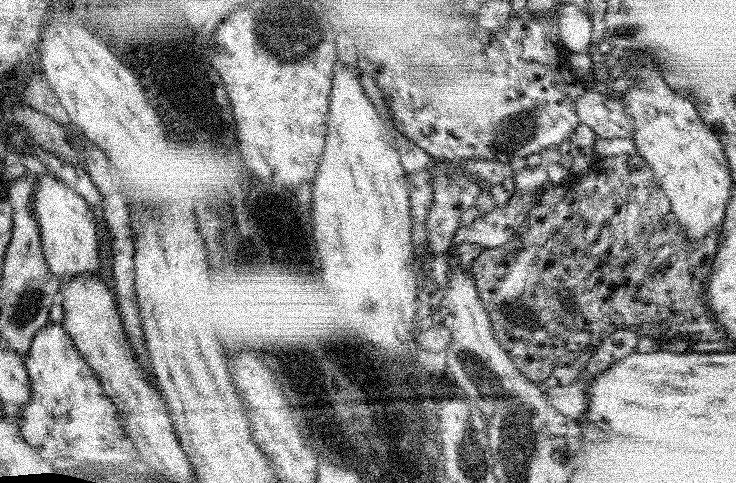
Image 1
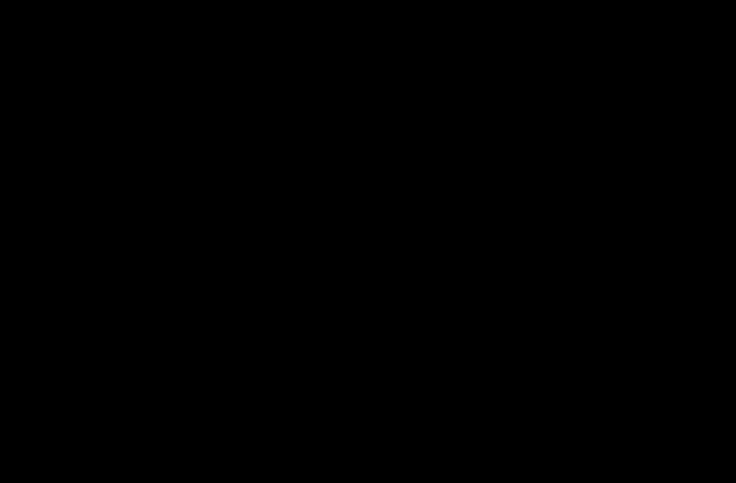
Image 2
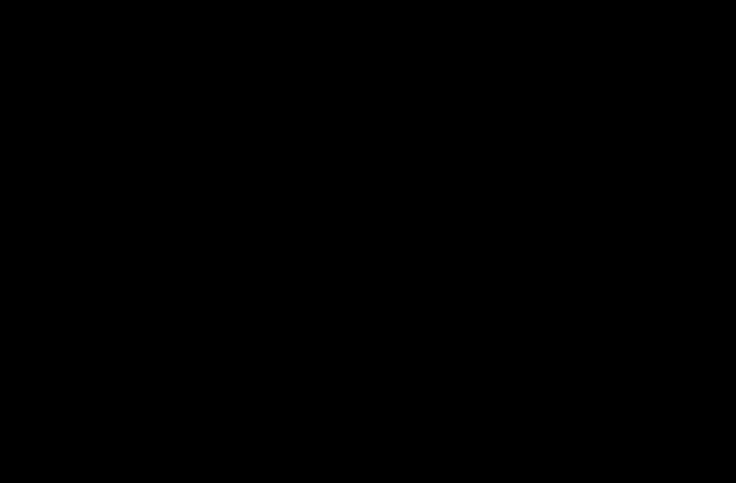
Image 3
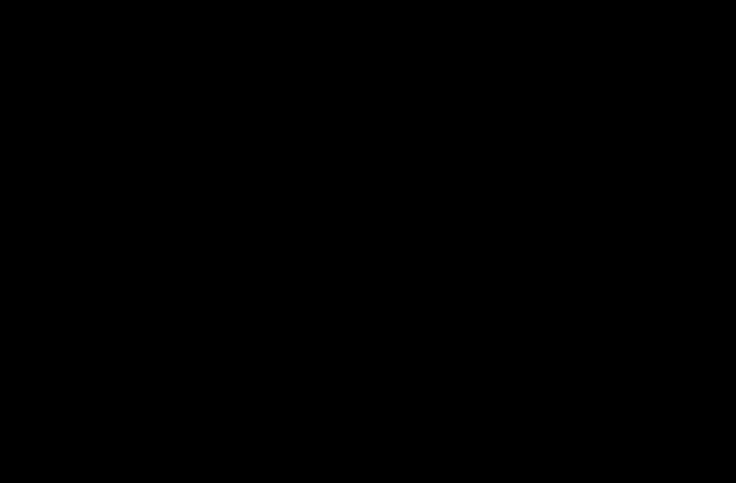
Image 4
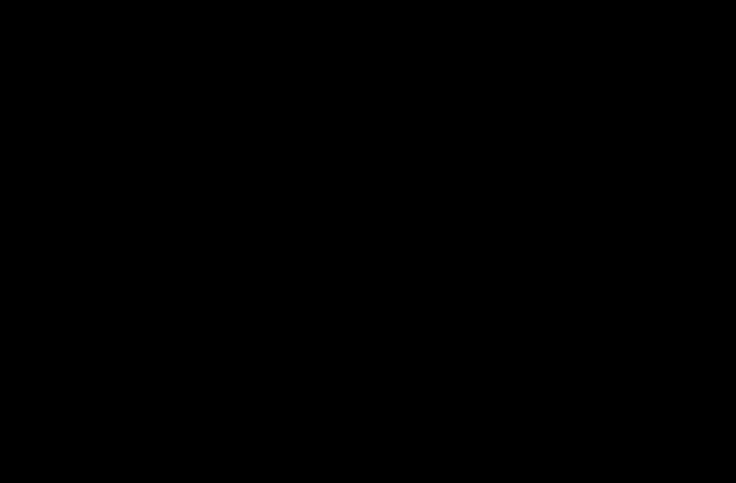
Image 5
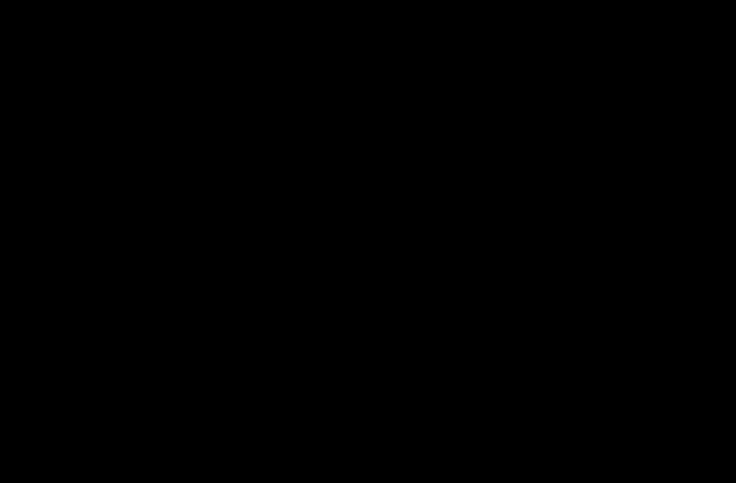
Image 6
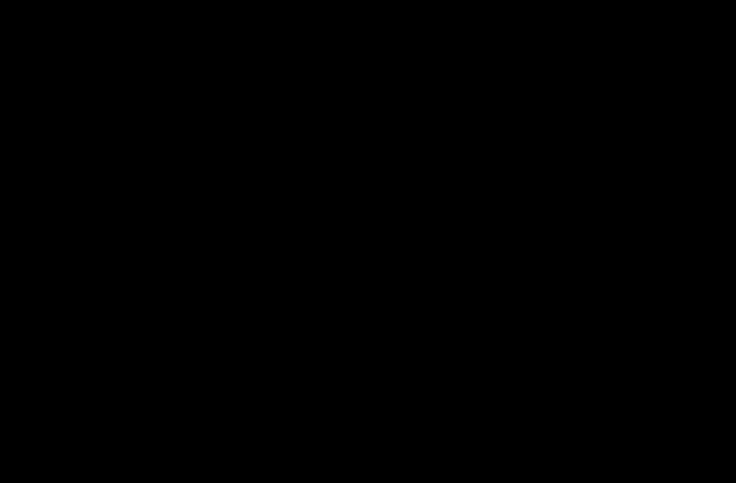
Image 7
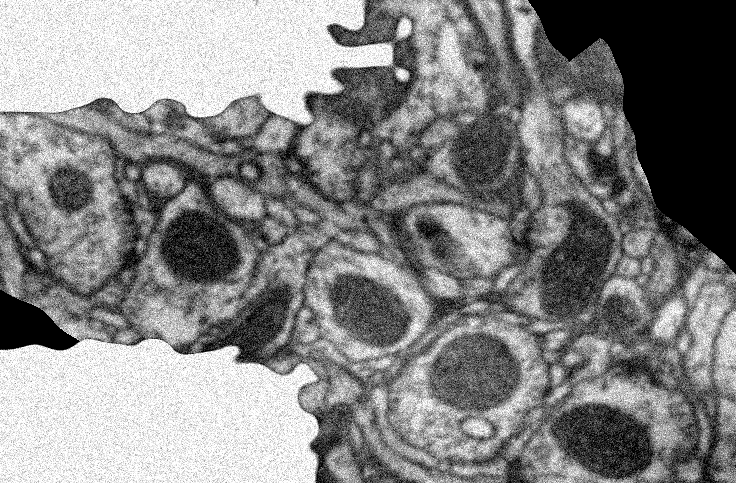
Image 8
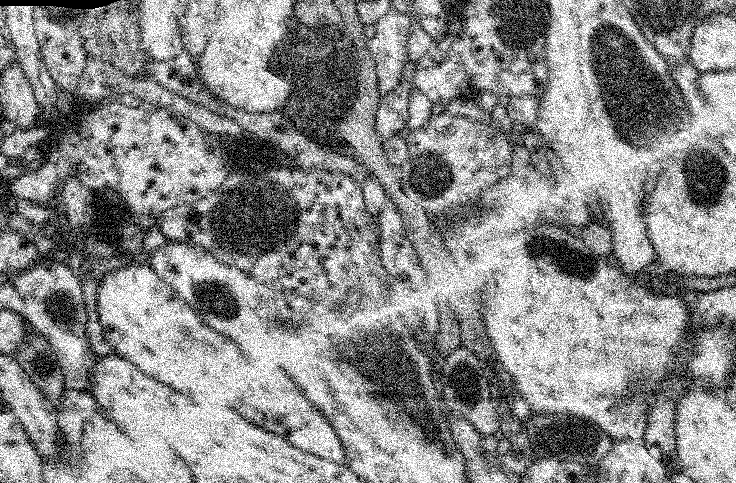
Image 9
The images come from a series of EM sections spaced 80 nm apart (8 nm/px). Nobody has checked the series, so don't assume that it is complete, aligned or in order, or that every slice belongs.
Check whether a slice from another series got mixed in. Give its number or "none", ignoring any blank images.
8

